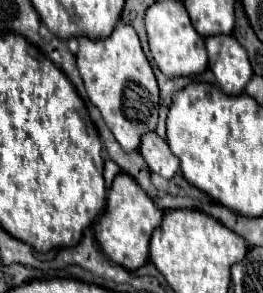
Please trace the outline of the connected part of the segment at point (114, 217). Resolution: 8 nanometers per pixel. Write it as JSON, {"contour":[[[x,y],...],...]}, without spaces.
{"contour":[[[117,174],[113,180],[113,186],[107,196],[105,212],[101,214],[101,220],[95,222],[95,238],[101,246],[101,250],[107,254],[111,262],[125,270],[137,270],[147,262],[149,256],[149,238],[151,232],[161,224],[163,212],[153,204],[153,200],[129,178],[129,174]]]}

